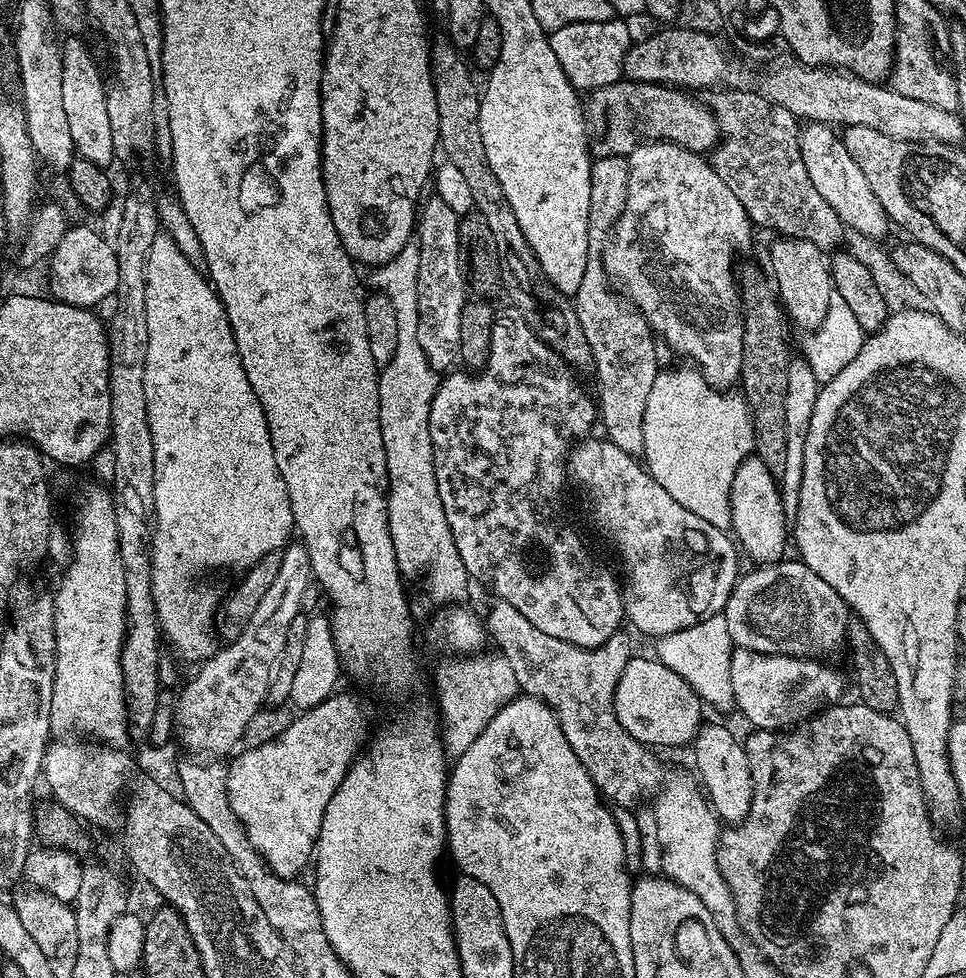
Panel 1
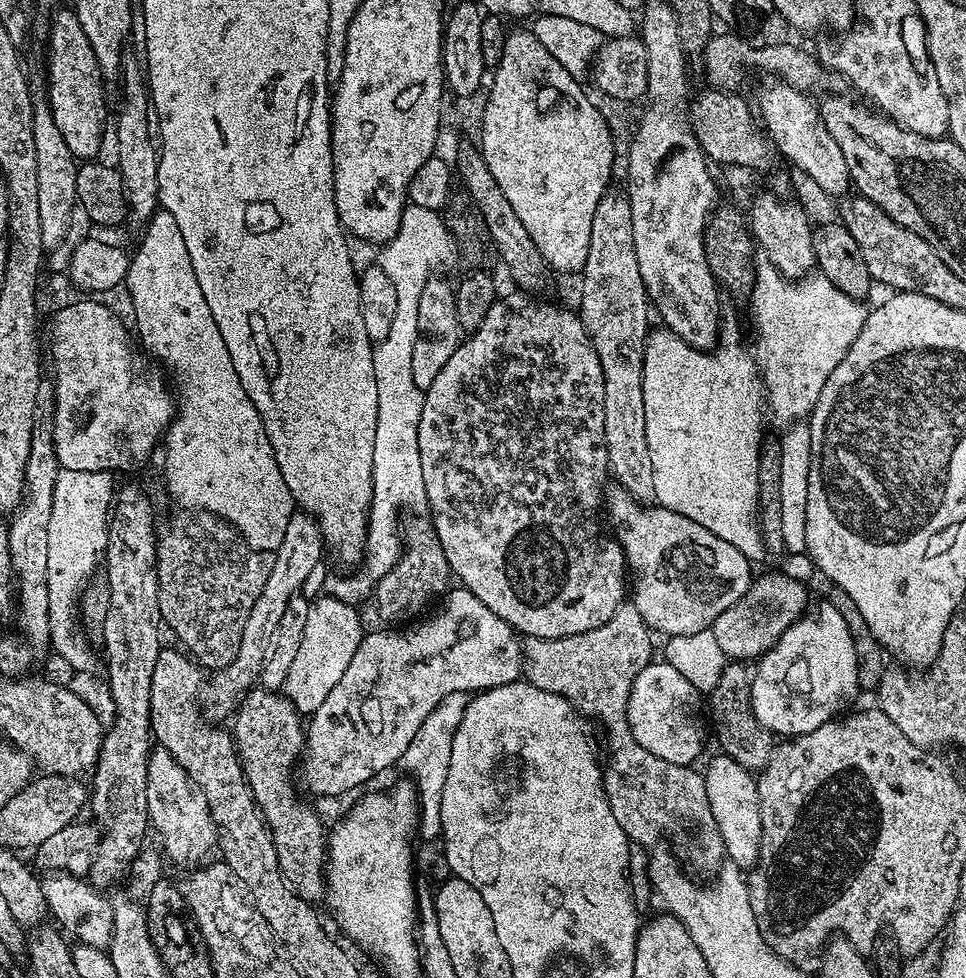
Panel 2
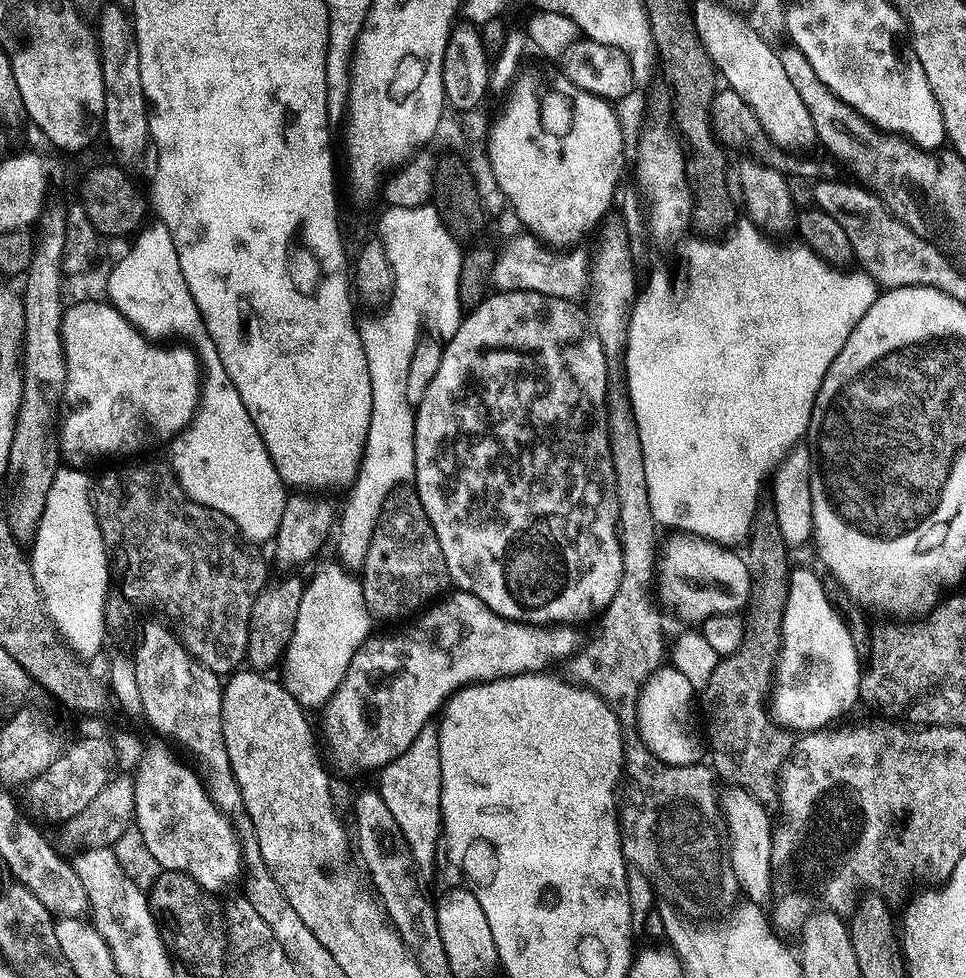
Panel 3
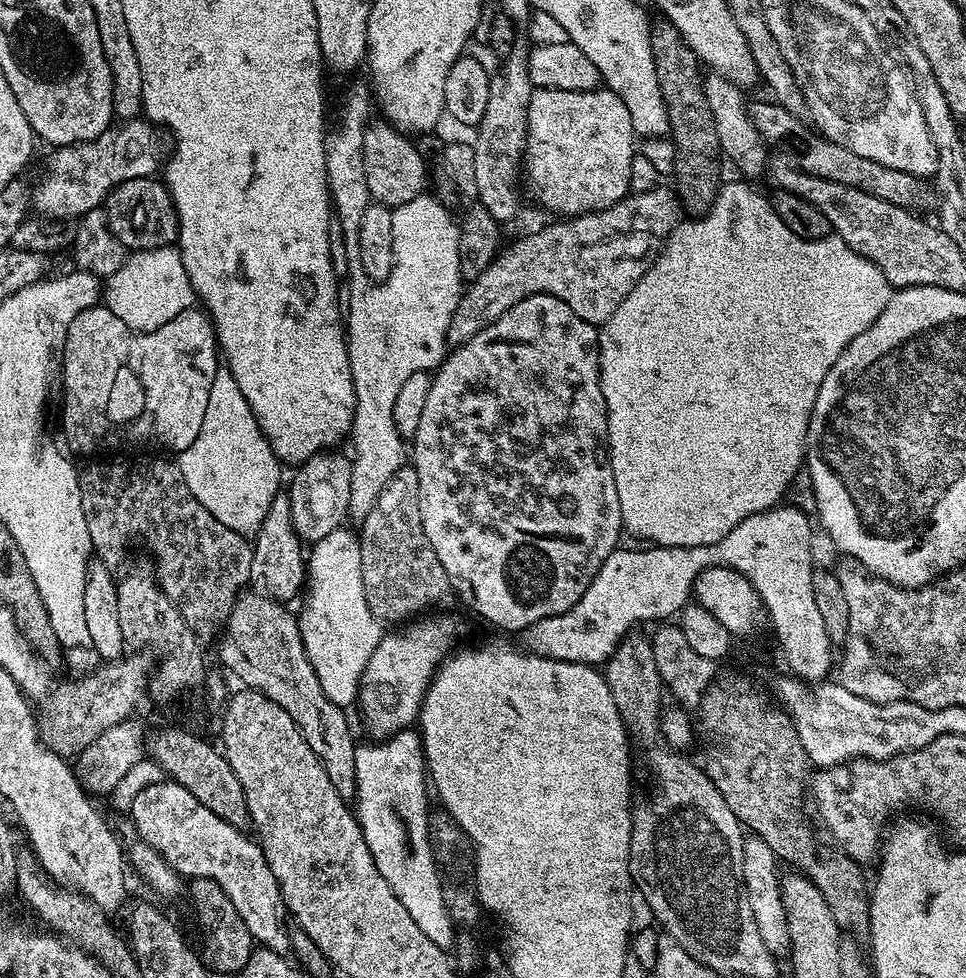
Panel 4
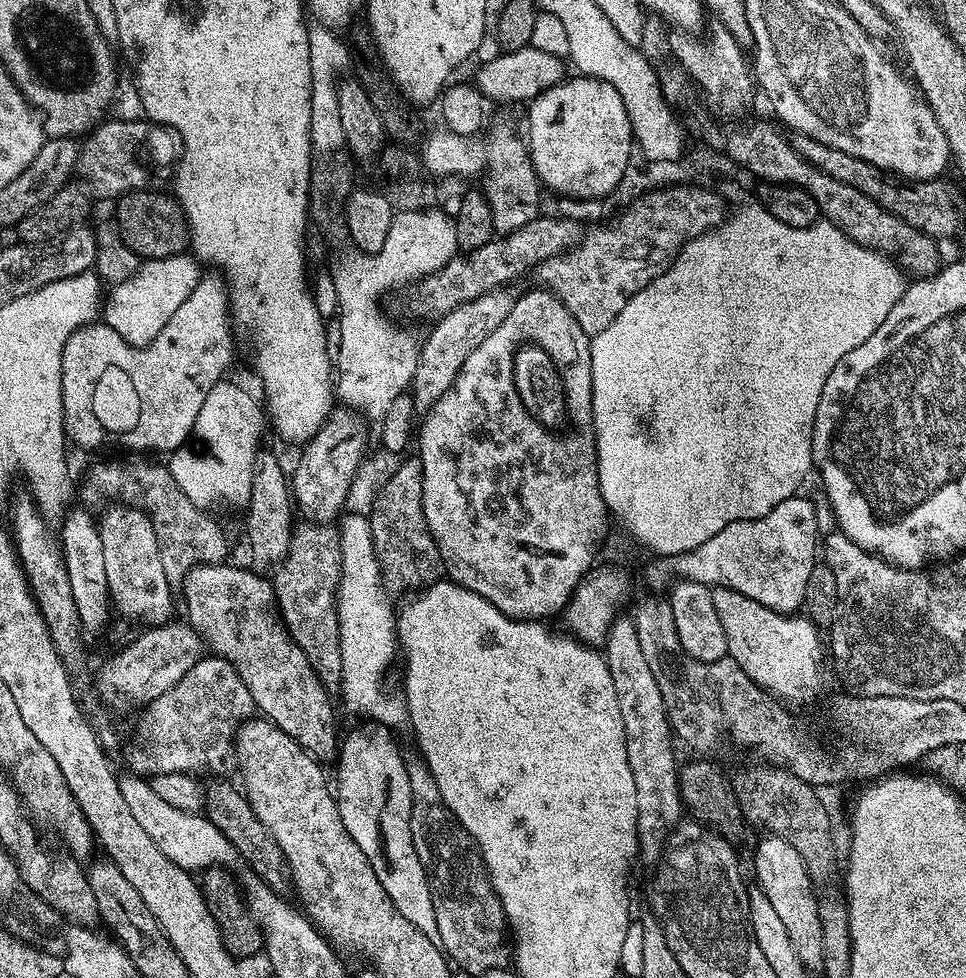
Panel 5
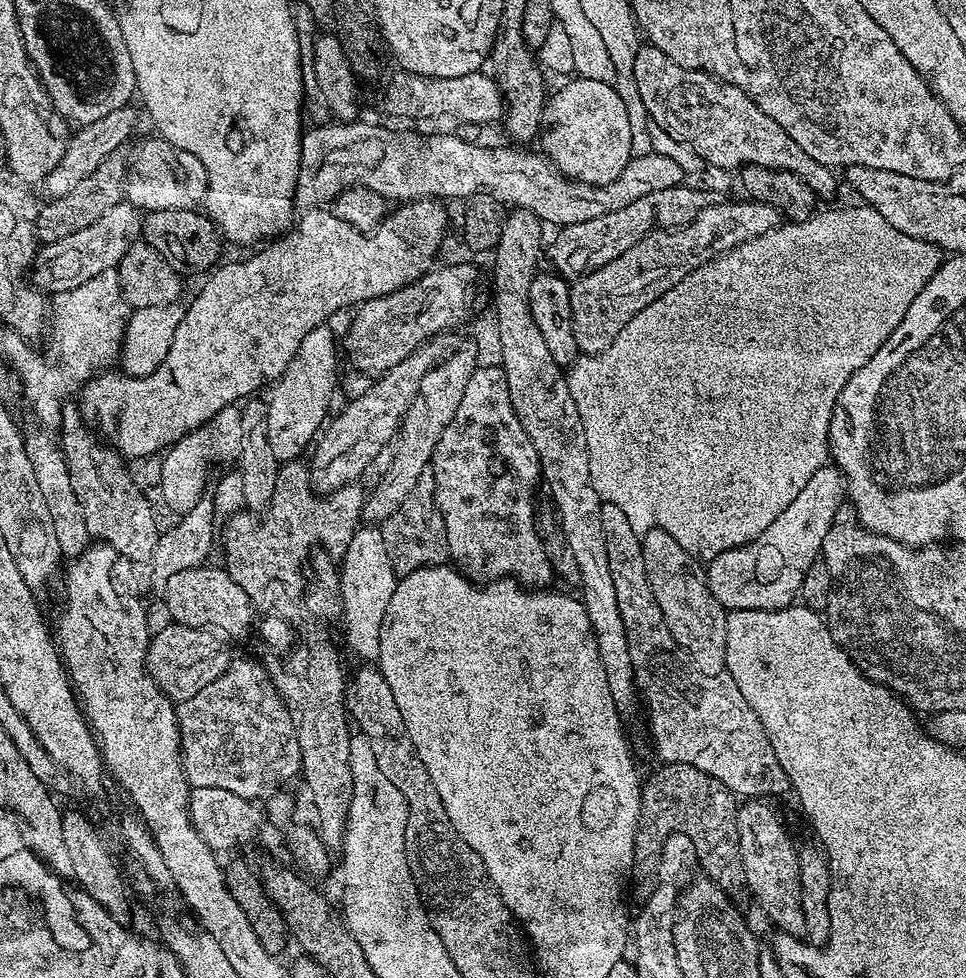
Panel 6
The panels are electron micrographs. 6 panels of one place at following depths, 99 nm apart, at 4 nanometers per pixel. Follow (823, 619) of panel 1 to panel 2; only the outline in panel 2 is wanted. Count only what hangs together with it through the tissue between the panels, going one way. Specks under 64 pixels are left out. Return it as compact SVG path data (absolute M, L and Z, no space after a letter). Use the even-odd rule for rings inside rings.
M768 572L765 576L757 575L746 594L738 598L734 606L722 610L722 614L714 617L710 630L718 641L718 648L729 661L752 662L764 653L771 652L784 631L800 619L807 600L807 590L794 577L783 576L780 572Z

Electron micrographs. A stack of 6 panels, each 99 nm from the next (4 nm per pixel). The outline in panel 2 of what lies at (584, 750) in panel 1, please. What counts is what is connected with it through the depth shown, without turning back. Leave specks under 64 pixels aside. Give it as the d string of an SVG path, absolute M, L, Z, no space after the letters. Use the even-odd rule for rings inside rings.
M625 602L618 606L618 610L614 610L614 618L610 618L610 622L602 622L598 630L586 630L586 634L574 634L566 638L524 636L522 676L528 683L538 686L538 690L550 690L550 694L558 694L566 698L581 716L591 718L597 725L600 723L608 731L608 760L606 756L602 764L604 789L606 798L610 802L610 810L614 818L618 818L618 826L622 826L629 841L636 846L654 846L668 833L677 845L674 849L675 853L683 860L683 867L689 873L716 874L720 872L726 857L722 834L718 834L718 822L714 822L714 813L710 811L710 798L706 798L703 771L687 764L666 762L666 758L658 758L650 754L646 746L638 746L638 738L634 738L630 730L628 703L634 678L638 678L638 674L642 674L642 670L654 660L652 632L648 629L648 624L646 617L638 614L638 610L632 603Z

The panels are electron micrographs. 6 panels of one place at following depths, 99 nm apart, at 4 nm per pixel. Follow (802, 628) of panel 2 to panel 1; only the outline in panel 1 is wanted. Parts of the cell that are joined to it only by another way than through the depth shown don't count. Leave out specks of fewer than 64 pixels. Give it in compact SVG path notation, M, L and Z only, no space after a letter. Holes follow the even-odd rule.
M736 650L730 666L735 707L756 730L787 730L837 703L844 692L844 676L816 658L766 656L763 652Z

